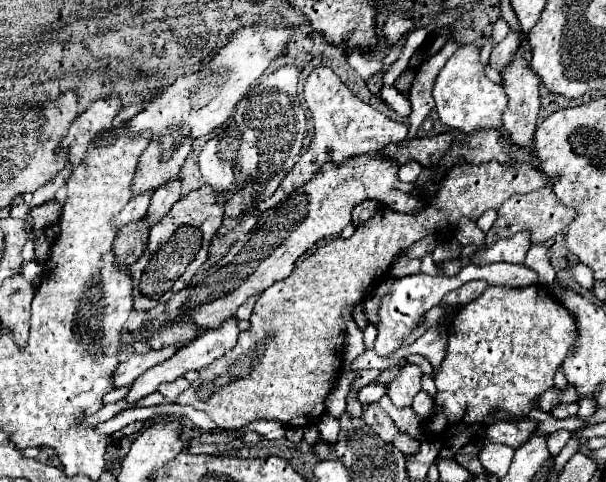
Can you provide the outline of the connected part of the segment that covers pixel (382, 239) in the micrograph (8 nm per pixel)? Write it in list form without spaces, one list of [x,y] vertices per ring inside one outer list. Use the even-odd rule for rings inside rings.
[[[459,163],[451,167],[449,173],[441,179],[441,187],[437,189],[437,193],[421,197],[421,211],[409,215],[383,207],[367,223],[359,225],[353,237],[335,237],[323,241],[323,245],[315,253],[295,265],[293,273],[287,279],[275,283],[259,295],[249,317],[249,329],[241,331],[233,349],[229,349],[221,359],[215,359],[213,363],[209,363],[209,367],[203,367],[199,371],[199,381],[191,383],[191,387],[183,391],[183,395],[177,399],[177,405],[191,405],[193,409],[207,413],[215,421],[215,425],[223,429],[239,429],[259,419],[273,419],[291,427],[305,427],[309,423],[315,423],[325,411],[323,401],[333,383],[339,379],[339,369],[343,363],[343,343],[347,333],[347,325],[341,315],[343,309],[353,315],[353,309],[367,295],[373,293],[381,279],[387,277],[397,255],[401,255],[401,251],[409,249],[413,243],[421,241],[427,235],[437,235],[441,231],[445,233],[447,229],[449,233],[455,233],[461,217],[477,221],[485,211],[499,209],[513,195],[523,195],[545,187],[547,179],[546,174],[535,171],[527,163]]]

